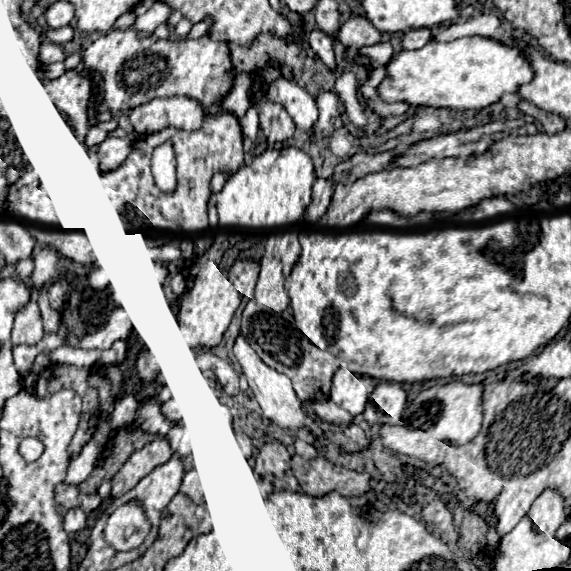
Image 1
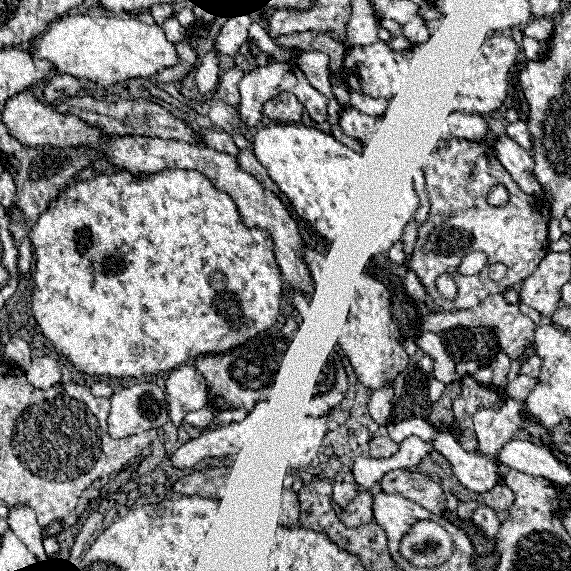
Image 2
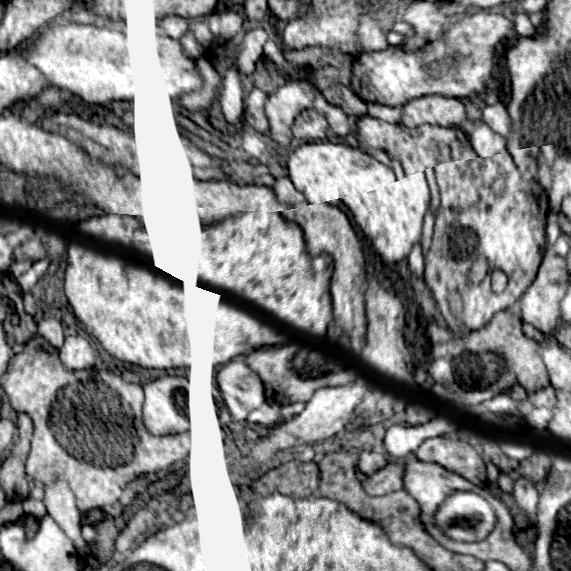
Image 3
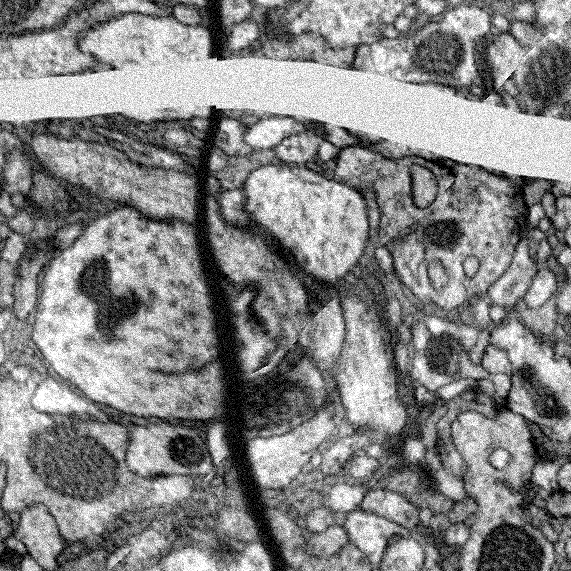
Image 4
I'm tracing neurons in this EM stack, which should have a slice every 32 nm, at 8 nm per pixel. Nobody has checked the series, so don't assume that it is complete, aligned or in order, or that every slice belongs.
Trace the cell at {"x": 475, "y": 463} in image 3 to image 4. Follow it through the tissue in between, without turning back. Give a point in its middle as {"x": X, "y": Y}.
{"x": 385, "y": 502}

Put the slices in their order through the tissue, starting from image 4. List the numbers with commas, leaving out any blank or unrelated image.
4, 1, 3, 2

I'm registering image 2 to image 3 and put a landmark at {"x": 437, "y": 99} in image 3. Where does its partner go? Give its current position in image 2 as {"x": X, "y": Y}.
{"x": 465, "y": 115}

